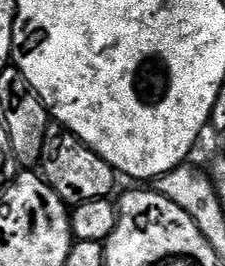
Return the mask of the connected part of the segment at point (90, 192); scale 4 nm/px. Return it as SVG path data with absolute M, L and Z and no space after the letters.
M53 121L44 133L44 153L40 164L40 174L46 184L62 198L67 205L77 205L84 201L110 199L114 191L116 172L104 157L100 157L80 137L76 137L61 123Z

